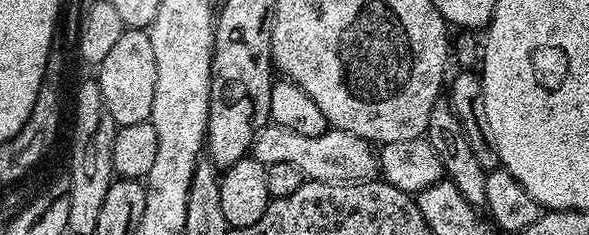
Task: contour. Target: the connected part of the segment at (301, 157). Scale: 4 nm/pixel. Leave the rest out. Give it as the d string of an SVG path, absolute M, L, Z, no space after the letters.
M269 125L257 131L250 155L265 165L278 161L294 165L305 180L314 183L371 183L378 175L378 155L373 144L349 131L329 129L318 137L302 137L292 129Z

